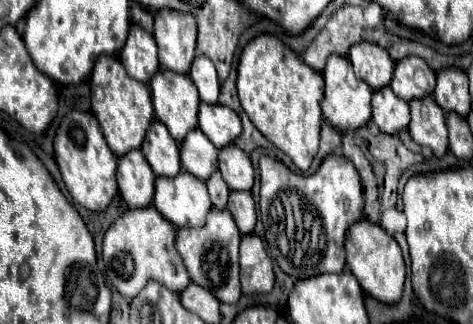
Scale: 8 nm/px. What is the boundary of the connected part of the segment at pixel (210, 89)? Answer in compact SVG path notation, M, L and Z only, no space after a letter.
M198 55L192 63L190 77L192 77L192 81L200 93L200 101L214 105L218 101L218 91L220 91L220 83L218 83L214 63L208 57Z

